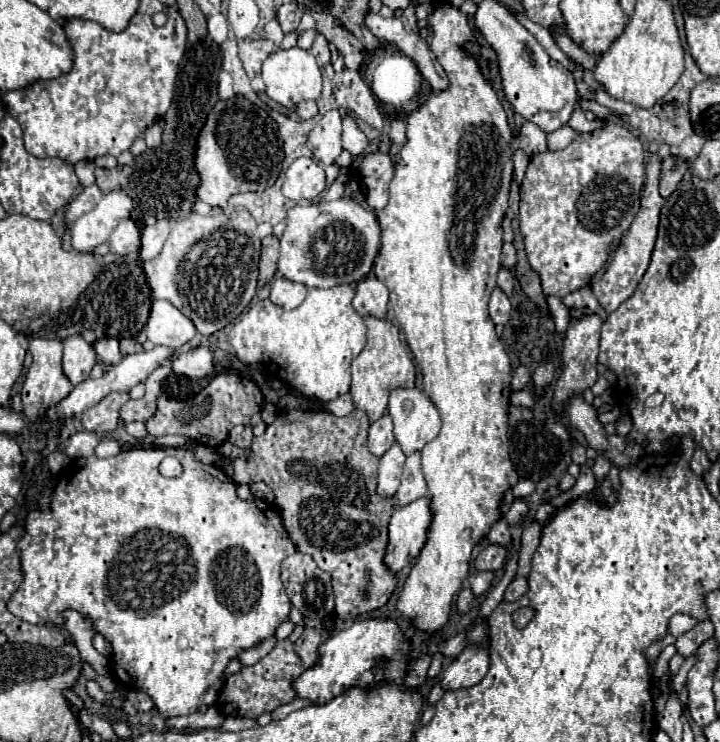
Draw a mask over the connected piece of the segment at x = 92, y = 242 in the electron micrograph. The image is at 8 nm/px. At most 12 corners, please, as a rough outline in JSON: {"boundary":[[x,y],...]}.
{"boundary":[[125,189],[103,195],[71,227],[81,253],[105,243],[135,201]]}

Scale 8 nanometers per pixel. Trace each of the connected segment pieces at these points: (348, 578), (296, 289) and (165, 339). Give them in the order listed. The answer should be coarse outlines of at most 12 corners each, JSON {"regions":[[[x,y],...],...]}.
{"regions":[[[281,413],[235,483],[275,493],[337,617],[383,607],[393,499],[369,417]],[[285,277],[271,283],[271,301],[283,309],[299,307],[307,287]],[[153,301],[145,325],[155,345],[183,347],[197,335],[169,301]]]}

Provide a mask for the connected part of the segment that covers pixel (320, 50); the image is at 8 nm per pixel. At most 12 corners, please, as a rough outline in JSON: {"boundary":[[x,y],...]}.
{"boundary":[[317,33],[309,51],[319,67],[329,63],[329,43]]}

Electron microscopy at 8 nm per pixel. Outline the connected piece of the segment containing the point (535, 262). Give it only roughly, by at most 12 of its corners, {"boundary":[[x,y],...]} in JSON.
{"boundary":[[605,123],[531,159],[543,293],[589,285],[639,211],[643,145]]}

